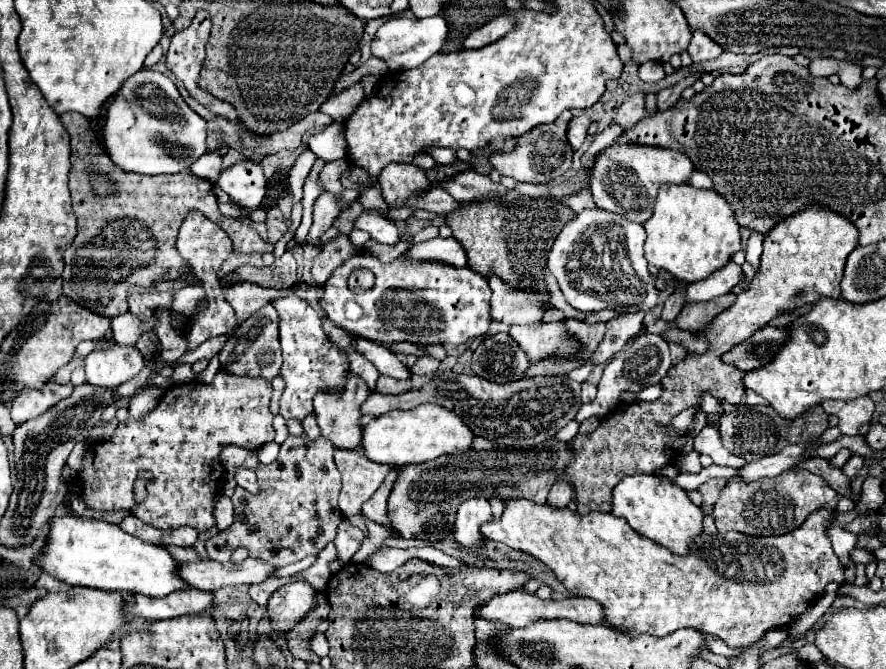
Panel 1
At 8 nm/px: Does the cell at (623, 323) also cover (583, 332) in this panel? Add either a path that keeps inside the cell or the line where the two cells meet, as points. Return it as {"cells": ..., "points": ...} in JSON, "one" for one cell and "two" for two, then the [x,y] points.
{"cells":"two","points":[[586,358],[590,354],[594,354],[594,352],[597,350],[597,347],[599,346],[599,343],[603,340],[606,331],[606,323]]}

